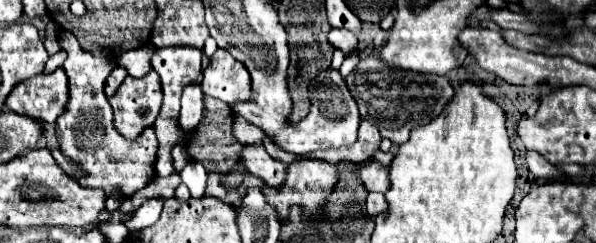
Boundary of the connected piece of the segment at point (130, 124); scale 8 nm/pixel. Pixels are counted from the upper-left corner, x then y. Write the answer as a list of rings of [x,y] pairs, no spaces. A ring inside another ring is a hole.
[[[151,71],[145,77],[127,77],[109,99],[115,111],[115,129],[127,137],[137,139],[145,127],[151,127],[161,107],[159,75]]]

